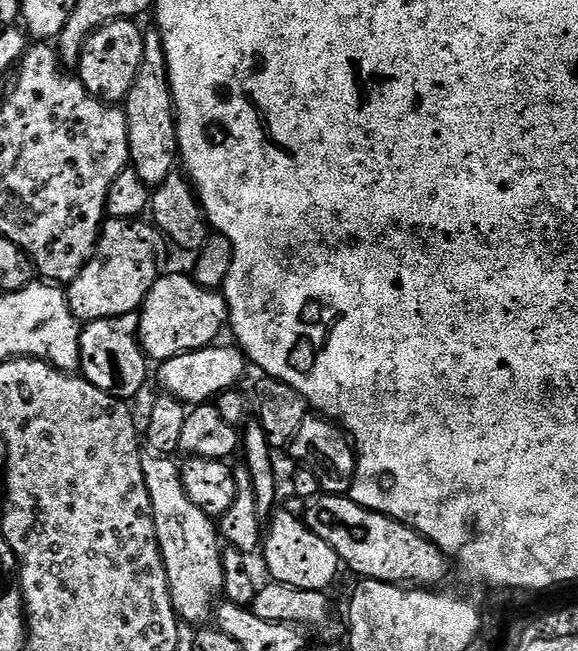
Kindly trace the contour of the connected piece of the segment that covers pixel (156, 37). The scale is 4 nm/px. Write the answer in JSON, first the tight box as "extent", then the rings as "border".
{"extent":[122,31,178,190],"border":[[[159,31],[144,32],[142,66],[138,66],[138,78],[130,86],[130,94],[122,101],[128,127],[130,166],[146,182],[150,190],[155,190],[178,168],[178,134],[176,133],[176,103],[172,97],[172,83],[166,62],[166,50],[162,46]]]}

